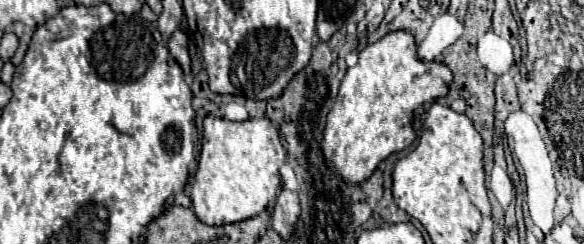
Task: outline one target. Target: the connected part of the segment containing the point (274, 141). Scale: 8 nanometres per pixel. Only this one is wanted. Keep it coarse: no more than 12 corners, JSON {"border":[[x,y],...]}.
{"border":[[268,118],[204,120],[204,224],[264,212],[286,150]]}

